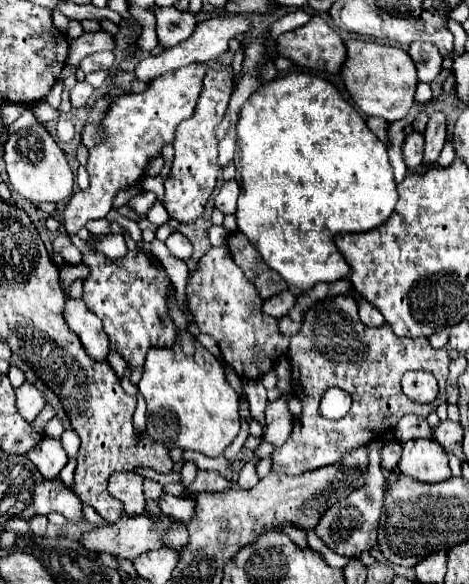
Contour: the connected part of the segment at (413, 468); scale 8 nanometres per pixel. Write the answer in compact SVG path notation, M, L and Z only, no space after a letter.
M415 439L403 443L399 471L421 483L441 483L451 477L447 453L435 439Z

